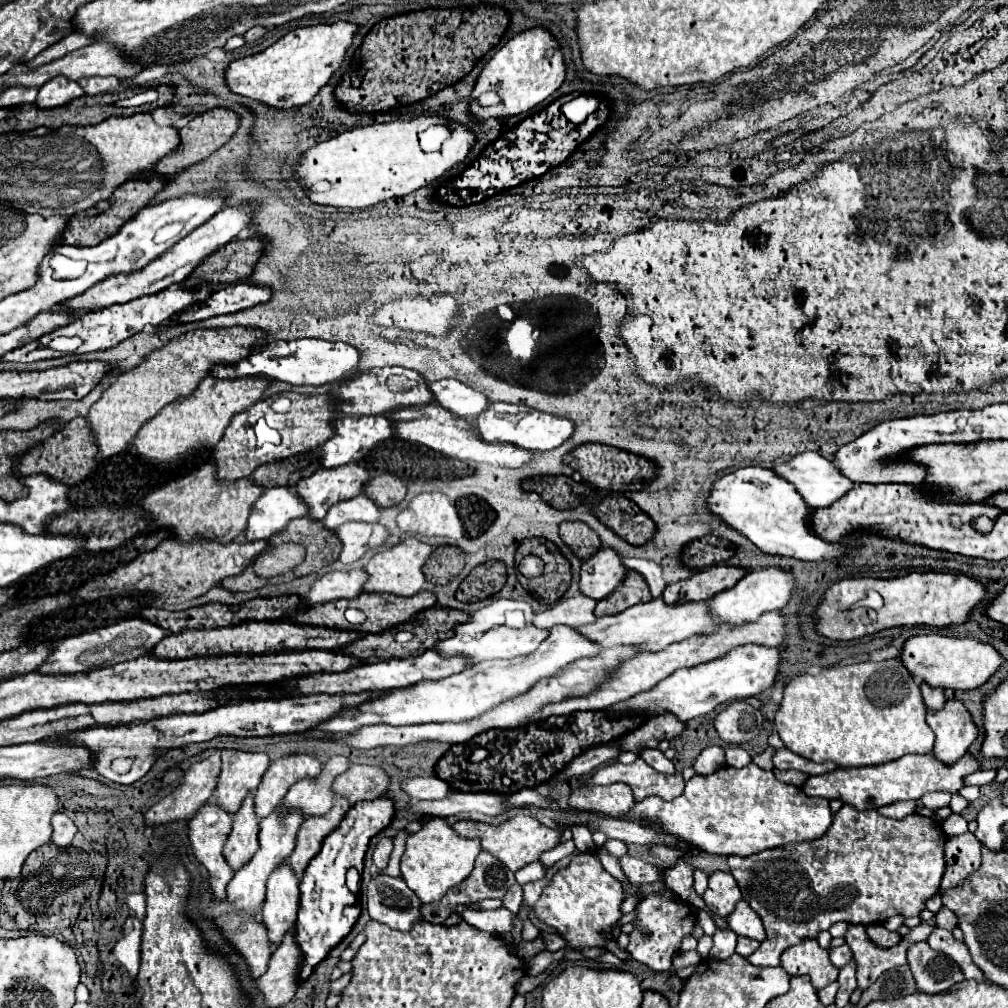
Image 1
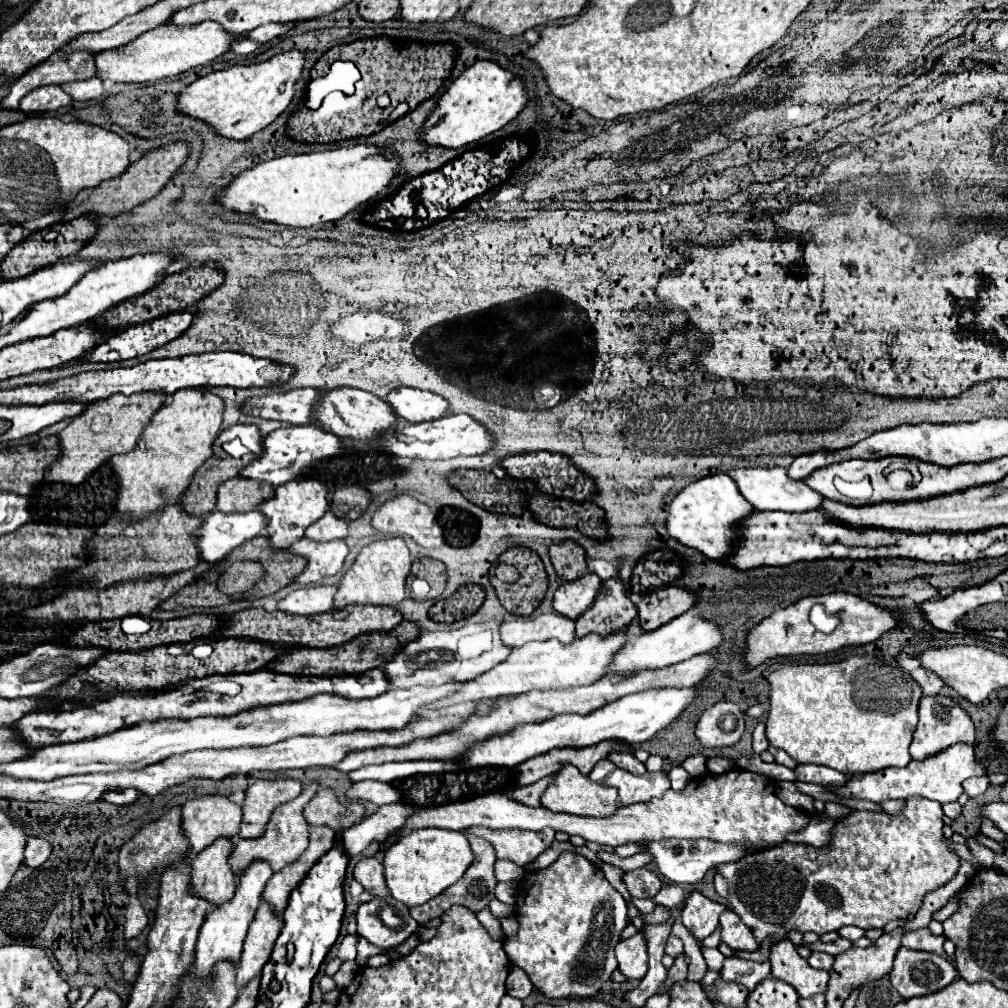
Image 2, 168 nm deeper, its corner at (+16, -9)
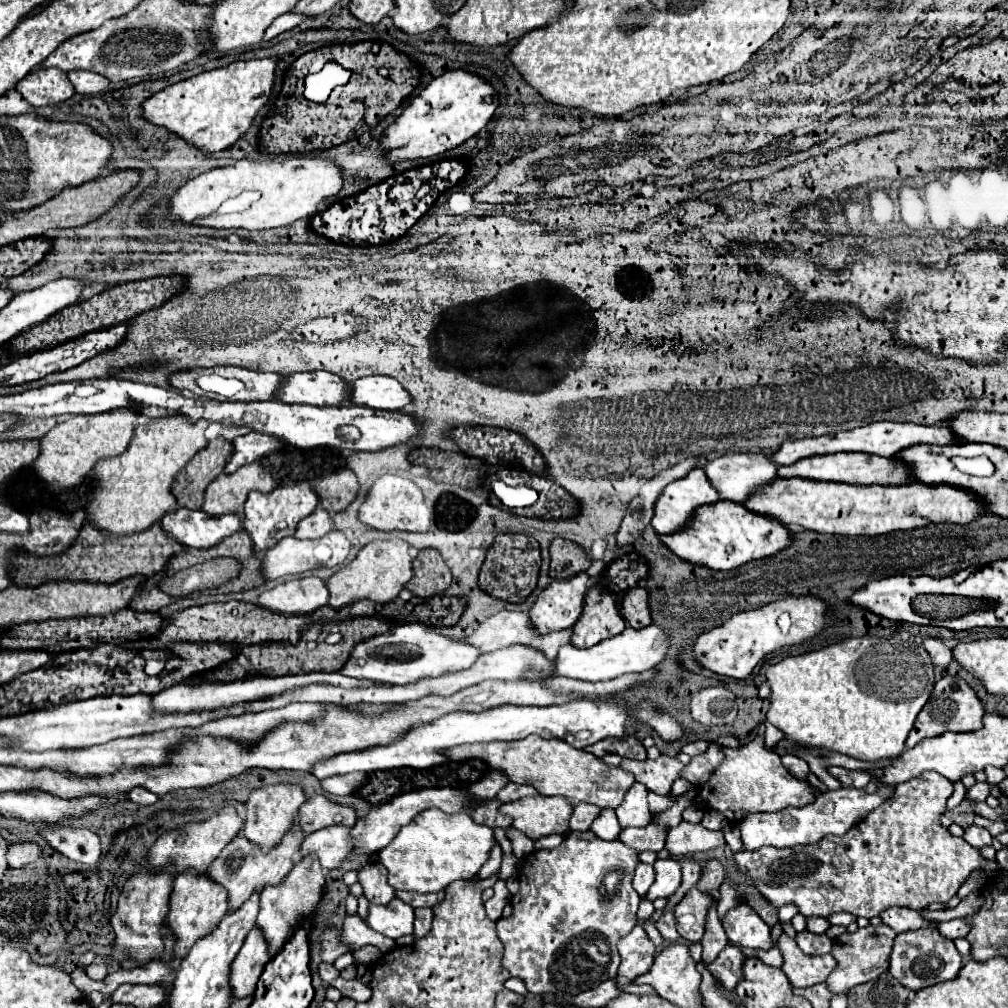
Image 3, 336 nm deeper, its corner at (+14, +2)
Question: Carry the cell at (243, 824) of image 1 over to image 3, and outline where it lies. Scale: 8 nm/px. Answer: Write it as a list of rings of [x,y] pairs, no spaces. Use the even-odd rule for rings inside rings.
[[[178,874],[174,880],[174,892],[170,896],[170,912],[166,920],[170,922],[172,932],[178,938],[178,944],[174,946],[174,958],[184,958],[190,950],[190,946],[206,936],[218,920],[228,912],[228,892],[222,884],[214,882],[206,874]]]

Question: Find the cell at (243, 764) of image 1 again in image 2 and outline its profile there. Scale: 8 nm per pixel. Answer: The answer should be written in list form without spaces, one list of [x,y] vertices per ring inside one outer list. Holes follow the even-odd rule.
[[[198,797],[182,807],[180,829],[190,841],[190,853],[198,855],[218,837],[234,839],[240,833],[242,809],[228,797]]]

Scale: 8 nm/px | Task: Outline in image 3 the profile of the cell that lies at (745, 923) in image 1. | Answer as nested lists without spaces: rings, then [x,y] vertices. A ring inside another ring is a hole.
[[[746,904],[730,908],[722,920],[726,936],[732,944],[742,948],[772,948],[770,926]]]

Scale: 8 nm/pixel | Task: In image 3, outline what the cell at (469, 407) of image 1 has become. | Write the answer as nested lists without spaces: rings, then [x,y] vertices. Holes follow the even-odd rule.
[[[368,376],[352,384],[352,402],[374,410],[402,410],[412,402],[412,396],[392,376]]]

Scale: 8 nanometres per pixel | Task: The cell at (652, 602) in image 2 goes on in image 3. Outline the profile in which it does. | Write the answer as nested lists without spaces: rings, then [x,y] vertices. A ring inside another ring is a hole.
[[[634,588],[624,596],[620,612],[632,628],[644,628],[652,624],[648,596],[650,594],[646,594],[646,588]]]

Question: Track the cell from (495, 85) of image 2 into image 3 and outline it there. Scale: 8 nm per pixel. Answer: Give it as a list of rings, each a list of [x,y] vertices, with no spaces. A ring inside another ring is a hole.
[[[468,70],[444,72],[410,102],[410,106],[396,118],[396,124],[384,130],[382,146],[388,152],[388,160],[432,158],[460,146],[490,122],[498,110],[498,104],[492,104],[492,98],[494,86],[478,74]]]

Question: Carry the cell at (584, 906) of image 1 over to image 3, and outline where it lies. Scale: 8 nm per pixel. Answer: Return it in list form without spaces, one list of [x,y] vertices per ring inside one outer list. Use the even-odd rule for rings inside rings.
[[[570,832],[558,848],[538,850],[526,856],[518,868],[520,890],[512,896],[512,916],[496,922],[498,938],[504,944],[502,964],[512,976],[526,982],[528,992],[534,994],[580,994],[596,988],[606,980],[614,980],[620,964],[618,940],[626,936],[636,924],[636,910],[640,904],[638,892],[632,888],[634,866],[638,864],[638,852],[624,846],[620,840],[600,840],[594,832]],[[608,874],[620,874],[620,886],[616,894],[608,894],[602,884]]]

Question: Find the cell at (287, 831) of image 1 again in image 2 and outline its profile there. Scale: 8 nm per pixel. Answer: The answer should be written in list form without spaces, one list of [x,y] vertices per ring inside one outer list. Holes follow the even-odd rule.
[[[256,861],[252,863],[244,875],[238,881],[238,889],[232,897],[232,901],[224,903],[220,909],[212,909],[204,921],[204,925],[200,927],[200,935],[198,935],[198,943],[196,943],[196,961],[194,961],[194,969],[192,975],[198,979],[204,977],[212,977],[214,967],[220,961],[228,961],[232,965],[240,963],[240,955],[242,955],[242,943],[246,939],[246,931],[250,927],[250,923],[254,921],[256,909],[260,907],[260,897],[264,891],[266,881],[272,877],[272,869],[268,863]]]

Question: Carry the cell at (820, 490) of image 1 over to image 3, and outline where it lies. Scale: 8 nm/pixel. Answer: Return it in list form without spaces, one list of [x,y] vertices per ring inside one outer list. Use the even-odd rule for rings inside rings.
[[[726,452],[724,456],[708,462],[704,470],[710,482],[714,482],[714,486],[720,490],[720,498],[734,500],[734,502],[746,502],[748,498],[758,494],[762,488],[772,486],[776,480],[780,480],[776,474],[778,464],[770,462],[770,456],[756,454],[756,452]]]

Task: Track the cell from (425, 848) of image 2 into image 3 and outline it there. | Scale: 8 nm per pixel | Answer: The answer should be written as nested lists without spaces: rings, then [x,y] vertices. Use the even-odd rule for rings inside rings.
[[[424,810],[378,852],[378,858],[388,868],[388,884],[394,890],[428,894],[444,890],[454,880],[476,876],[480,866],[488,860],[494,842],[494,832],[488,826],[478,826],[468,814]]]

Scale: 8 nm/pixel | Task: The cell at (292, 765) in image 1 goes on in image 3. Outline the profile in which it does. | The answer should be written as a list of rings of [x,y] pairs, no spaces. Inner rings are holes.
[[[270,784],[270,786],[262,786],[262,788],[252,790],[250,798],[246,802],[248,816],[246,816],[242,834],[250,842],[258,844],[262,850],[274,848],[282,840],[284,832],[292,826],[302,802],[304,802],[304,792],[300,788],[300,784]]]

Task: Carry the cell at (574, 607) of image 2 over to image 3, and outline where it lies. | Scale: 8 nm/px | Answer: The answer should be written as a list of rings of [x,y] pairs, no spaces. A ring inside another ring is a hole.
[[[580,572],[570,580],[554,580],[548,588],[544,588],[530,610],[530,620],[536,632],[548,634],[574,626],[580,618],[588,584],[590,576]]]

